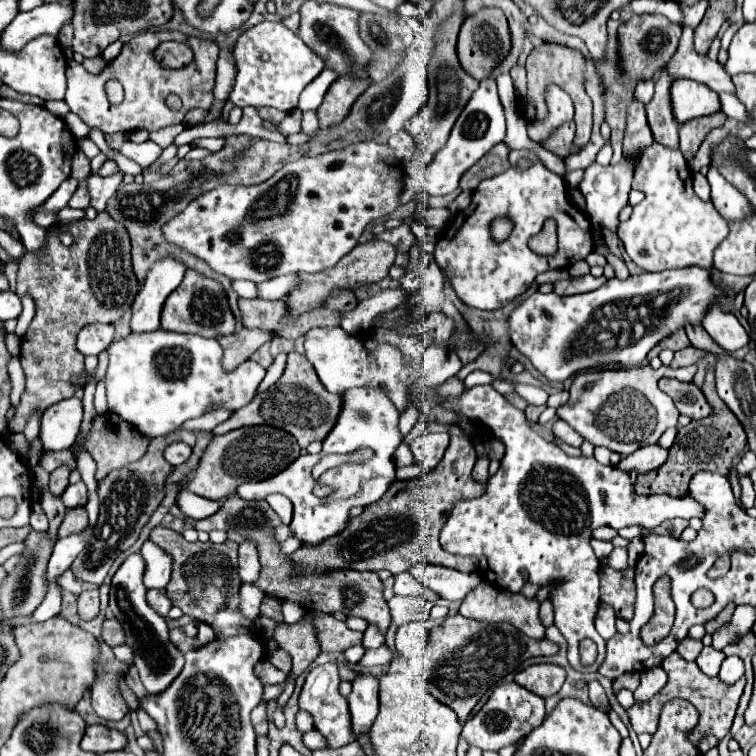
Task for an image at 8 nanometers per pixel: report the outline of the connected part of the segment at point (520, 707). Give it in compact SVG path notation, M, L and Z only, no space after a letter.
M516 682L500 684L488 702L482 706L480 712L476 712L462 728L460 738L464 738L470 746L478 746L480 750L500 750L504 746L516 744L520 738L524 738L528 732L532 732L536 726L542 724L546 716L544 710L544 698L532 694L524 686Z

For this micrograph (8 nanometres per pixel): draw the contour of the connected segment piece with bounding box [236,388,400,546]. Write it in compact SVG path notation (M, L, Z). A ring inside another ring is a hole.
M352 388L344 392L344 412L340 412L340 418L334 430L324 440L324 448L320 454L300 456L278 476L262 482L246 482L238 486L236 492L238 496L248 498L248 501L263 500L269 494L277 492L288 496L294 504L294 518L290 524L292 536L298 538L304 546L316 546L344 532L350 522L350 510L354 506L374 504L384 496L384 492L396 480L396 466L392 466L392 460L400 444L398 418L400 418L400 412L384 392L372 390L372 388ZM358 448L370 448L374 456L362 464L346 464L346 466L336 466L326 470L320 476L320 480L334 480L336 492L334 496L328 496L328 498L316 498L312 494L312 488L314 488L312 468L316 466L316 460L320 460L324 454L350 454L350 452L356 452Z

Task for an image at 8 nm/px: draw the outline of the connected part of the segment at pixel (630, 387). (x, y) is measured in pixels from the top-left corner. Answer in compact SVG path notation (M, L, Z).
M650 364L636 368L612 368L596 372L578 372L570 386L570 400L556 410L558 418L568 422L584 440L590 440L594 446L604 446L628 456L634 450L656 444L666 428L676 426L678 410L674 402L658 388L662 376L692 382L696 366L684 368L666 368L660 366L654 370Z

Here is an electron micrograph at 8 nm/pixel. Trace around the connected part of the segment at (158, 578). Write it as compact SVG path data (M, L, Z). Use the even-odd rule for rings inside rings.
M152 540L144 542L140 554L146 562L146 576L144 576L146 588L166 588L166 584L170 582L172 558L162 548L158 548Z

